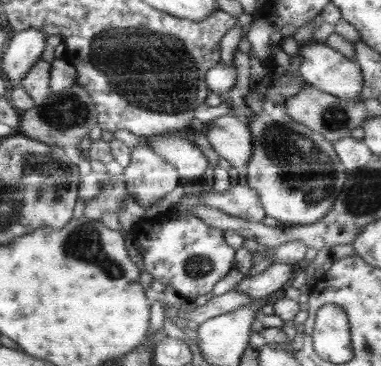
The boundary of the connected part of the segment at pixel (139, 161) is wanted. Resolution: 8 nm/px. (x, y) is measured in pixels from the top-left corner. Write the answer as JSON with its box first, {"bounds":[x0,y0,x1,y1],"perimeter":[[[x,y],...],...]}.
{"bounds":[123,142,181,222],"perimeter":[[[142,142],[132,148],[130,157],[130,164],[126,166],[123,174],[127,182],[129,196],[134,198],[134,203],[141,205],[141,207],[145,209],[146,213],[142,215],[143,222],[151,217],[150,212],[154,208],[153,204],[155,203],[156,206],[156,202],[160,200],[160,198],[163,198],[167,193],[174,190],[179,185],[181,177],[175,171],[175,168],[169,163],[166,163],[160,155],[156,155],[154,150],[152,150],[146,142]]]}

